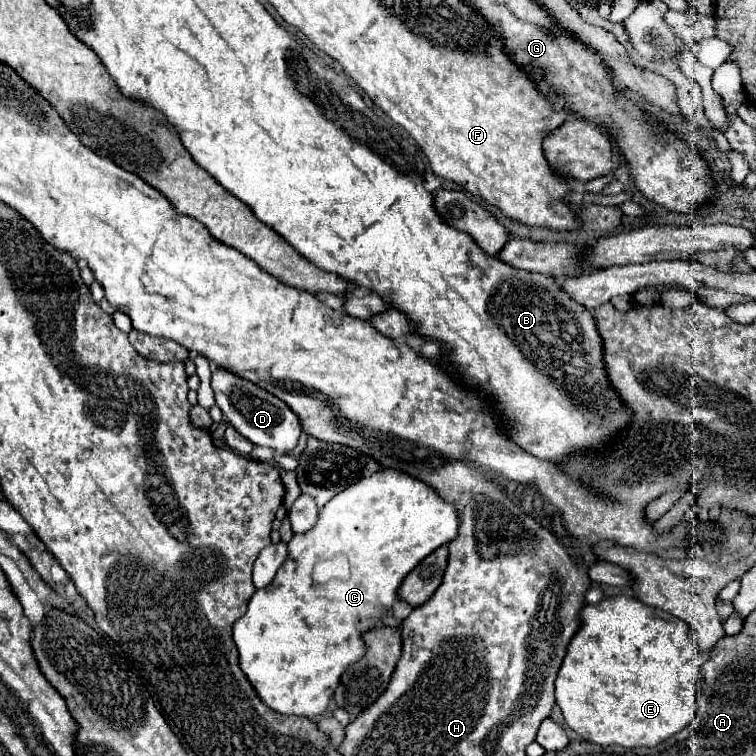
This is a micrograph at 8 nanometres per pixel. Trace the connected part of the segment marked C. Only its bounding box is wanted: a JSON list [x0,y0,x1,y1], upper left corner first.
[234,469,460,717]

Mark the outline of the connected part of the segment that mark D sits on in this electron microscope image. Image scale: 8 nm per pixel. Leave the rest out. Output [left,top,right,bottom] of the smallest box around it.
[212,367,302,453]

